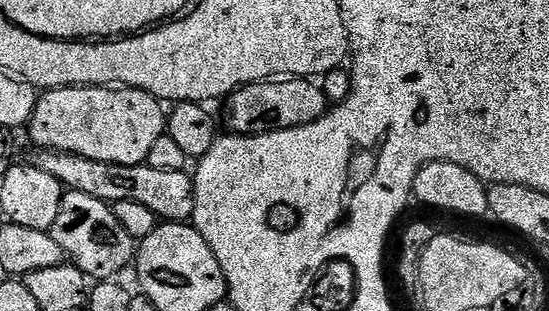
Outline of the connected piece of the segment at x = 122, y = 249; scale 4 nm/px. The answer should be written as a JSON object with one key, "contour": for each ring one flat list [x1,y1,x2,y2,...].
{"contour":[[69,191,63,192,60,212,56,215,56,223,52,223,52,227,48,232,52,235,52,239,56,239,56,243,60,243,60,247,66,253,66,261,95,282,117,278,119,276,117,273,129,261,131,264,136,257,134,237,128,235,128,231,124,231,124,227,120,227,120,219,116,219,113,208,105,201,92,199,92,195,71,193]]}

